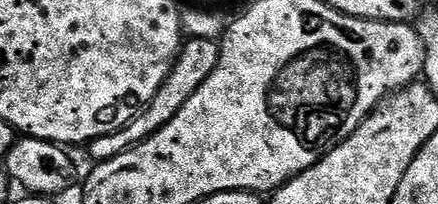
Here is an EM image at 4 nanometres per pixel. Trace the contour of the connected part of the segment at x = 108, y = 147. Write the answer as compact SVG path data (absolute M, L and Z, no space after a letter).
M189 38L182 45L176 64L171 68L167 78L163 80L163 86L159 88L159 92L155 92L155 100L151 100L149 107L142 109L141 114L134 116L122 130L116 130L114 134L107 136L99 136L95 141L88 143L87 150L93 157L92 161L98 163L111 160L124 150L136 146L144 138L151 137L159 128L163 128L163 124L167 124L167 120L171 120L171 116L175 116L175 112L179 112L179 108L183 108L183 104L187 104L191 96L195 96L195 88L199 88L199 84L203 84L203 80L211 76L219 60L220 51L220 45L212 38Z

